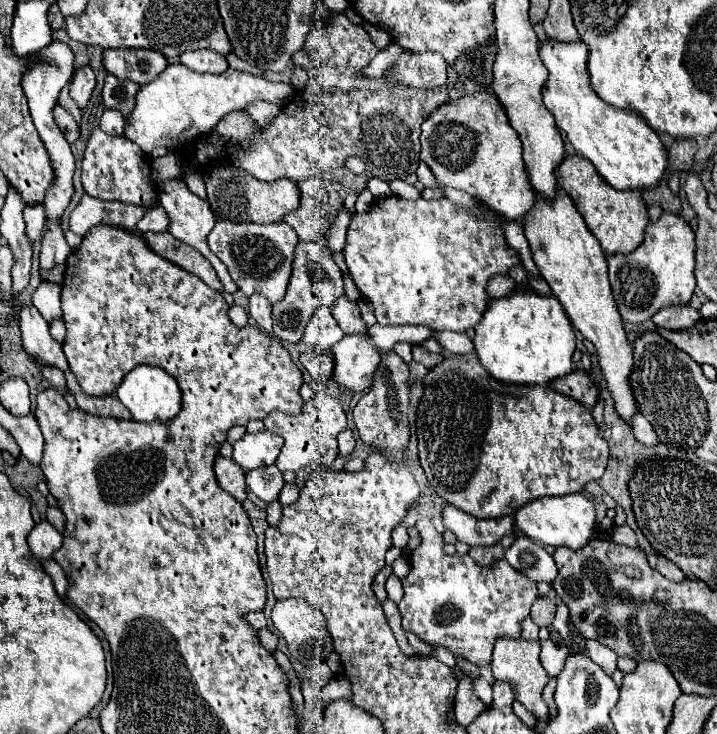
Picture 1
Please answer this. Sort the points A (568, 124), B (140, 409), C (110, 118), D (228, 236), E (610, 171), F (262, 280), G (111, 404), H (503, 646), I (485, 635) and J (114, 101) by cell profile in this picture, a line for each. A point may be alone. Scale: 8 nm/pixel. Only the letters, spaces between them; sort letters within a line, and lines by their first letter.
A E
B
C
D F
G
H
I
J

